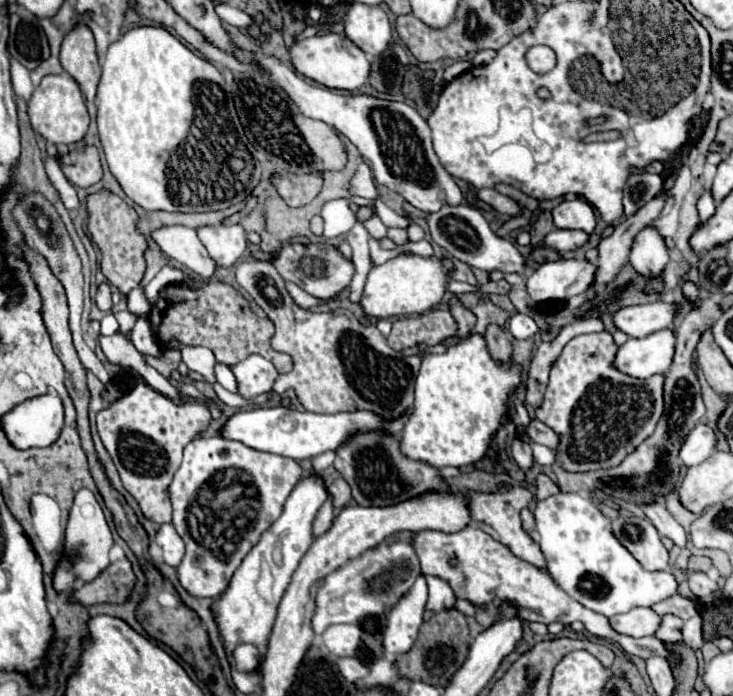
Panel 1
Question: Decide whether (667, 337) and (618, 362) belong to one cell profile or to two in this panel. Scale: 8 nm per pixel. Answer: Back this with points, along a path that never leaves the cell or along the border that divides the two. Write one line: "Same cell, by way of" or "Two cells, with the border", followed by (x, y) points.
Same cell, by way of (644, 349)

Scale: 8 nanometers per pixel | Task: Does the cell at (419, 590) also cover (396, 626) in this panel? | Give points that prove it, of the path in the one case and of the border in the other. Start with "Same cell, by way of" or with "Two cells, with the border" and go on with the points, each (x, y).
Same cell, by way of (396, 619)

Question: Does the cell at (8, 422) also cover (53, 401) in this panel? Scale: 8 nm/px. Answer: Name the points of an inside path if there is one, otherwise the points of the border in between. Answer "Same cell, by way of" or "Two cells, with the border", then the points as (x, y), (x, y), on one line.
Same cell, by way of (30, 420)

